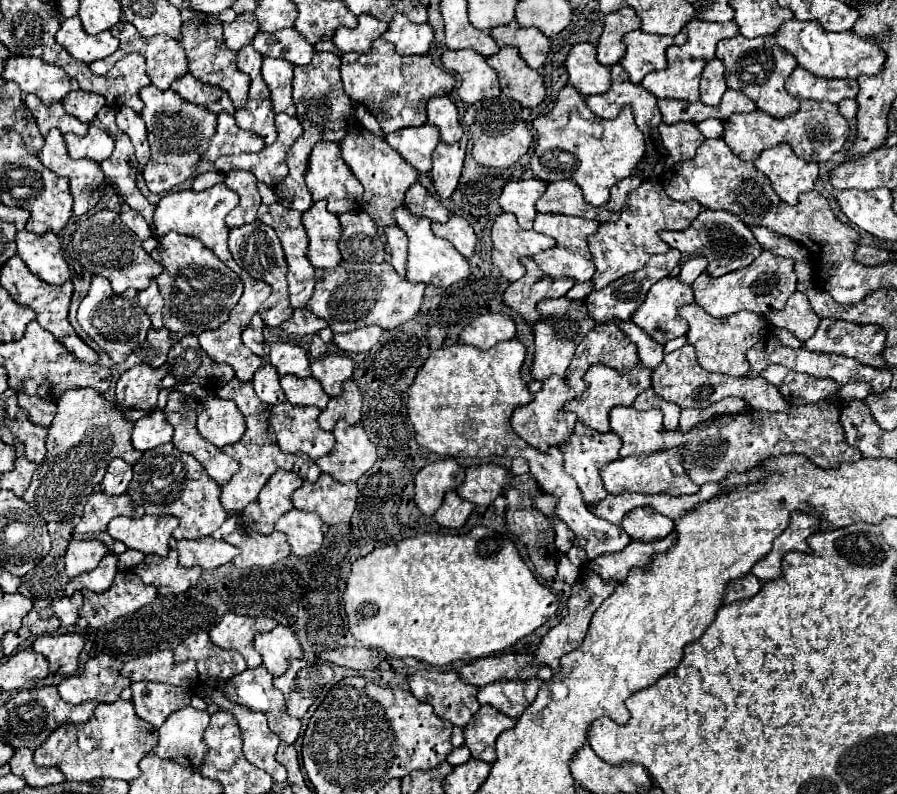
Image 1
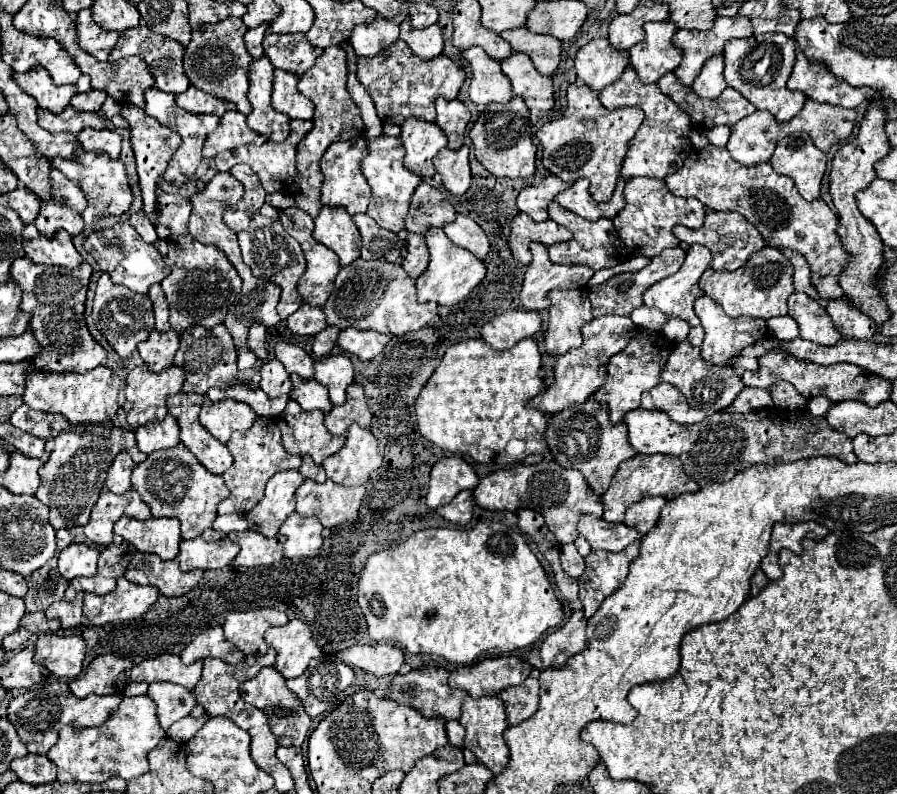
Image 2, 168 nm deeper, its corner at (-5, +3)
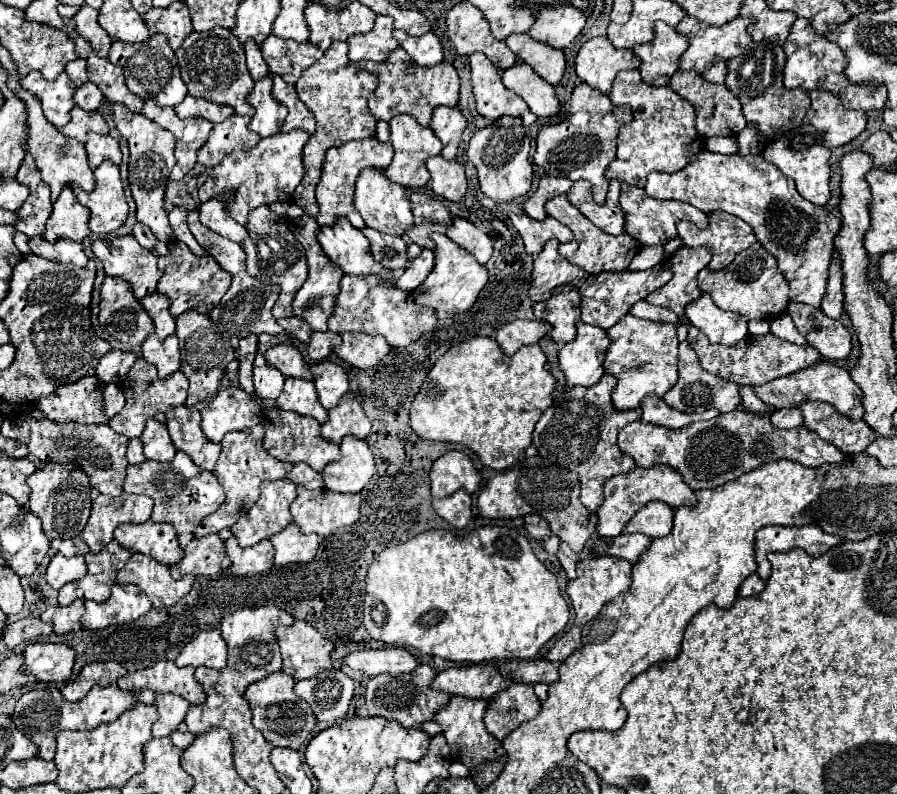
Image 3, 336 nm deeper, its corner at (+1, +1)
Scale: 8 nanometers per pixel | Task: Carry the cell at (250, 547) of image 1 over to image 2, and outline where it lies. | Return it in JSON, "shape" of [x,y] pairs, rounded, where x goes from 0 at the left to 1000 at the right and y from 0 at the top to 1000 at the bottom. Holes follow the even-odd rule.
{"shape":[[[256,670],[254,673],[259,683],[268,688],[265,700],[261,703],[261,713],[301,713],[305,708],[312,708],[317,695],[314,695],[314,675],[308,673],[305,678],[297,678],[288,670]]]}

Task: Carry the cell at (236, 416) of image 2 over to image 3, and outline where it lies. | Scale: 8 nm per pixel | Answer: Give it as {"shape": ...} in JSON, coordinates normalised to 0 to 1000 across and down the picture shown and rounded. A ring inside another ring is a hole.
{"shape":[[[270,489],[245,491],[239,504],[223,516],[225,542],[234,557],[245,557],[252,544],[274,542],[292,531],[294,521],[288,506]]]}

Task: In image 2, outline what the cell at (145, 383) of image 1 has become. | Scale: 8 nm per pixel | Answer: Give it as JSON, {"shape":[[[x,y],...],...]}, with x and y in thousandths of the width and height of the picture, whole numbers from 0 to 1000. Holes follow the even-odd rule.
{"shape":[[[152,461],[140,476],[140,504],[147,506],[147,516],[140,529],[147,542],[161,537],[169,529],[181,529],[185,516],[185,501],[194,499],[205,486],[205,469],[198,461],[190,461],[176,471],[167,469],[163,461]]]}

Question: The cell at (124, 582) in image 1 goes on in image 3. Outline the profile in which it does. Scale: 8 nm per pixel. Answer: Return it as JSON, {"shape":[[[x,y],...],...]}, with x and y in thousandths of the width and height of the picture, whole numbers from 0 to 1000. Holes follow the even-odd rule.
{"shape":[[[125,738],[125,748],[118,758],[96,758],[91,788],[98,793],[111,793],[125,786],[147,783],[161,776],[169,766],[167,753],[154,738]]]}

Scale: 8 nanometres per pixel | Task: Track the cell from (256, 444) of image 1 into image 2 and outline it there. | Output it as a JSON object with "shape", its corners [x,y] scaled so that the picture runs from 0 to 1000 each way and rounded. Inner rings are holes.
{"shape":[[[288,526],[279,542],[261,544],[261,549],[256,549],[252,562],[254,562],[256,572],[261,574],[261,584],[252,592],[252,597],[247,597],[247,602],[256,617],[256,627],[250,630],[247,635],[243,635],[243,647],[279,645],[279,640],[283,640],[292,630],[294,612],[308,594],[330,592],[337,584],[334,574],[326,574],[317,567],[314,557],[312,557],[312,542],[303,526]]]}

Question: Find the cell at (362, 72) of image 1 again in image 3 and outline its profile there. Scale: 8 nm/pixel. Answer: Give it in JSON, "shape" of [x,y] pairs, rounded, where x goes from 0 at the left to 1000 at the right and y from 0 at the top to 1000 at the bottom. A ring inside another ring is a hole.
{"shape":[[[444,58],[433,76],[428,78],[412,78],[412,76],[401,76],[401,83],[410,93],[417,93],[421,98],[421,108],[410,123],[410,136],[419,151],[435,154],[444,144],[457,144],[466,151],[468,159],[479,156],[482,139],[486,134],[508,134],[511,131],[511,111],[513,111],[513,98],[511,91],[504,81],[491,78],[486,83],[464,83],[455,68]]]}

